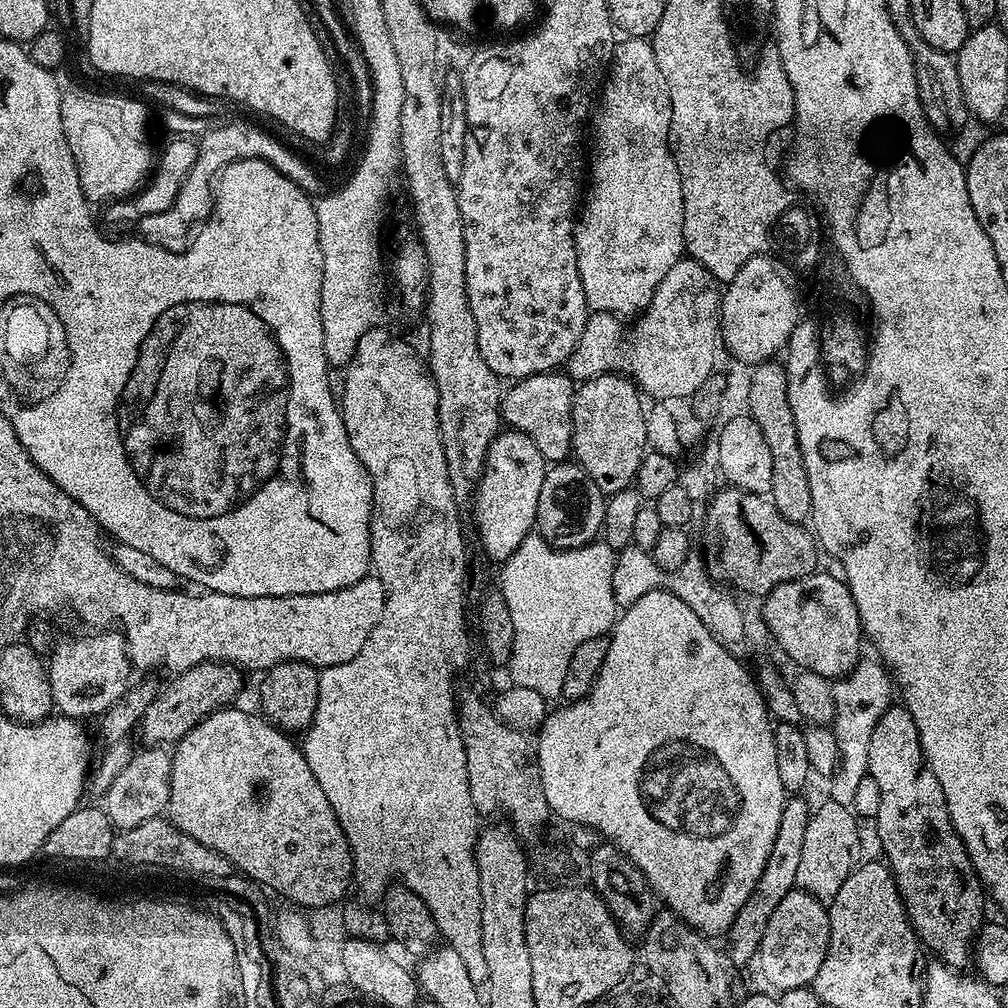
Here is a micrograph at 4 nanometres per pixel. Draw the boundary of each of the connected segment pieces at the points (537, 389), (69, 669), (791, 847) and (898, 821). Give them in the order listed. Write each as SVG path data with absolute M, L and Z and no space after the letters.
M560 370L536 372L515 381L512 389L503 393L500 401L500 414L509 429L524 432L538 446L538 450L548 462L564 462L573 455L572 398L574 381Z
M123 631L96 632L93 636L72 636L60 645L53 647L50 652L52 661L47 661L48 681L52 691L52 703L63 715L73 718L96 716L99 712L107 710L111 704L119 705L123 701L124 693L130 687L128 672L130 673L130 657L128 655L128 642Z
M785 799L782 822L778 822L778 838L774 838L774 850L770 850L770 858L766 862L762 878L758 878L750 898L742 906L730 929L730 960L733 965L744 964L752 955L755 957L760 952L760 944L764 941L766 926L770 922L770 914L774 914L774 910L778 910L778 902L782 902L782 898L786 898L786 894L797 887L795 874L798 873L798 862L801 861L802 844L805 841L809 817L810 806L808 808L806 801Z
M887 708L872 734L866 752L867 775L872 776L874 782L878 782L882 794L882 802L878 802L878 814L874 817L874 824L877 834L880 835L880 848L885 856L883 859L896 880L896 888L900 892L900 901L904 903L908 923L923 943L925 940L930 947L938 948L943 963L957 970L965 969L965 965L970 964L972 960L971 940L981 927L980 915L984 912L986 896L982 891L980 878L972 867L972 859L968 857L968 851L964 849L959 834L954 830L940 783L925 765L918 730L907 708Z

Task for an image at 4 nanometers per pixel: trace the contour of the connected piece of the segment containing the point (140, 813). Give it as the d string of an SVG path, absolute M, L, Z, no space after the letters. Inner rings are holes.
M144 746L141 749L124 765L118 778L114 778L102 800L102 807L116 830L133 828L147 820L157 819L168 806L173 753L164 746Z

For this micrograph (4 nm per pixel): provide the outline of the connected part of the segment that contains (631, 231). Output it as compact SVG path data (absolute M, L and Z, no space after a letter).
M644 38L621 39L612 53L590 120L590 132L596 135L596 153L590 156L590 183L582 211L574 224L578 274L589 309L613 314L639 313L648 307L666 270L685 255L682 182L668 138L671 113L668 87L662 78L662 70L658 70L658 58L654 58L651 43Z

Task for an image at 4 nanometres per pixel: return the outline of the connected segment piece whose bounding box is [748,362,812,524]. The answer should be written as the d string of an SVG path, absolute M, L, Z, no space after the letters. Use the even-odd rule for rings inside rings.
M765 362L755 365L753 372L756 373L753 374L752 385L748 388L748 404L752 407L750 415L753 420L758 422L762 434L766 438L766 446L770 446L770 454L774 458L774 482L772 483L770 499L778 512L782 514L782 518L786 518L795 524L804 524L812 514L810 478L806 478L806 462L796 437L796 423L788 401L788 378L785 369L781 365L779 368L776 362Z

